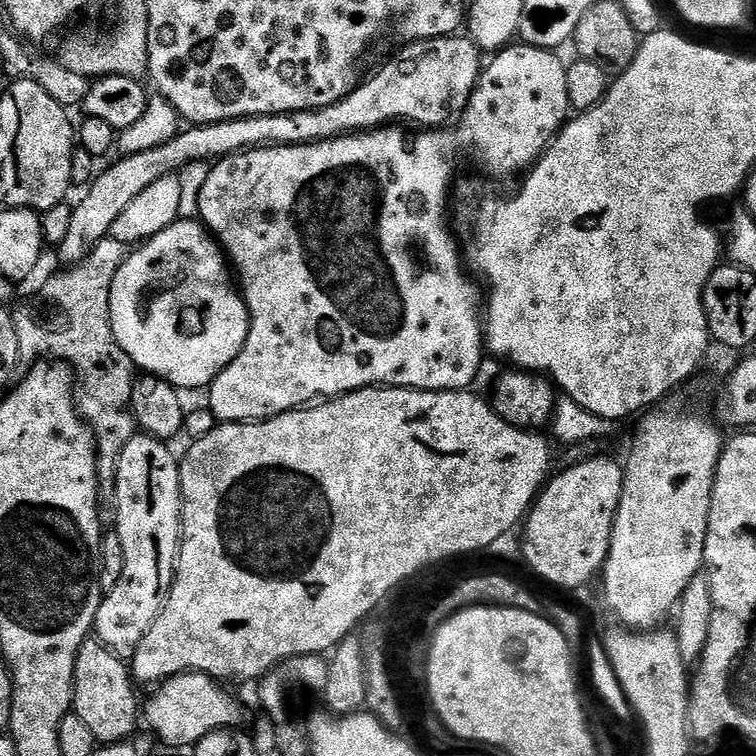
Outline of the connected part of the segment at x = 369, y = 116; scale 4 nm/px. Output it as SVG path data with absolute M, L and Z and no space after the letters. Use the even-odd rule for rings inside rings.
M464 34L439 36L433 40L413 40L403 47L397 56L390 57L365 84L364 81L357 83L354 91L330 106L273 116L243 116L217 124L193 124L180 130L160 146L142 153L121 155L87 185L85 192L88 193L80 201L75 201L70 231L58 246L61 265L71 266L85 260L98 241L109 239L112 225L134 198L159 179L176 176L180 172L179 168L188 168L203 160L223 160L225 156L247 152L250 148L267 148L274 144L317 144L339 136L351 136L353 132L371 132L374 128L392 126L397 122L408 126L420 124L416 126L424 130L435 130L459 117L480 79L481 51Z

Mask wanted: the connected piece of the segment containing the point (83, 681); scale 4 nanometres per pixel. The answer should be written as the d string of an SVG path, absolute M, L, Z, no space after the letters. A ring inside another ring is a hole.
M95 638L84 641L76 663L74 715L82 718L82 722L86 722L90 730L94 730L101 745L118 744L137 731L136 719L141 719L142 708L139 703L136 705L136 692L132 689L132 684L134 685L134 677L129 665L121 657L114 655Z

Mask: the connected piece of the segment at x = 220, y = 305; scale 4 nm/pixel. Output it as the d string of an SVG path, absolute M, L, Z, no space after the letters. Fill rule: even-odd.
M180 218L156 236L143 241L129 255L128 261L120 267L110 290L110 322L112 323L114 338L118 342L118 346L122 346L122 350L132 360L132 363L136 365L137 369L153 376L160 376L163 380L169 380L175 388L181 390L187 390L187 388L207 389L214 377L223 368L230 366L230 362L234 362L234 358L238 358L238 354L248 337L248 307L244 304L244 298L240 295L235 283L224 284L228 280L228 272L230 276L230 264L226 259L226 253L216 243L212 233L204 227L203 223L193 220Z

